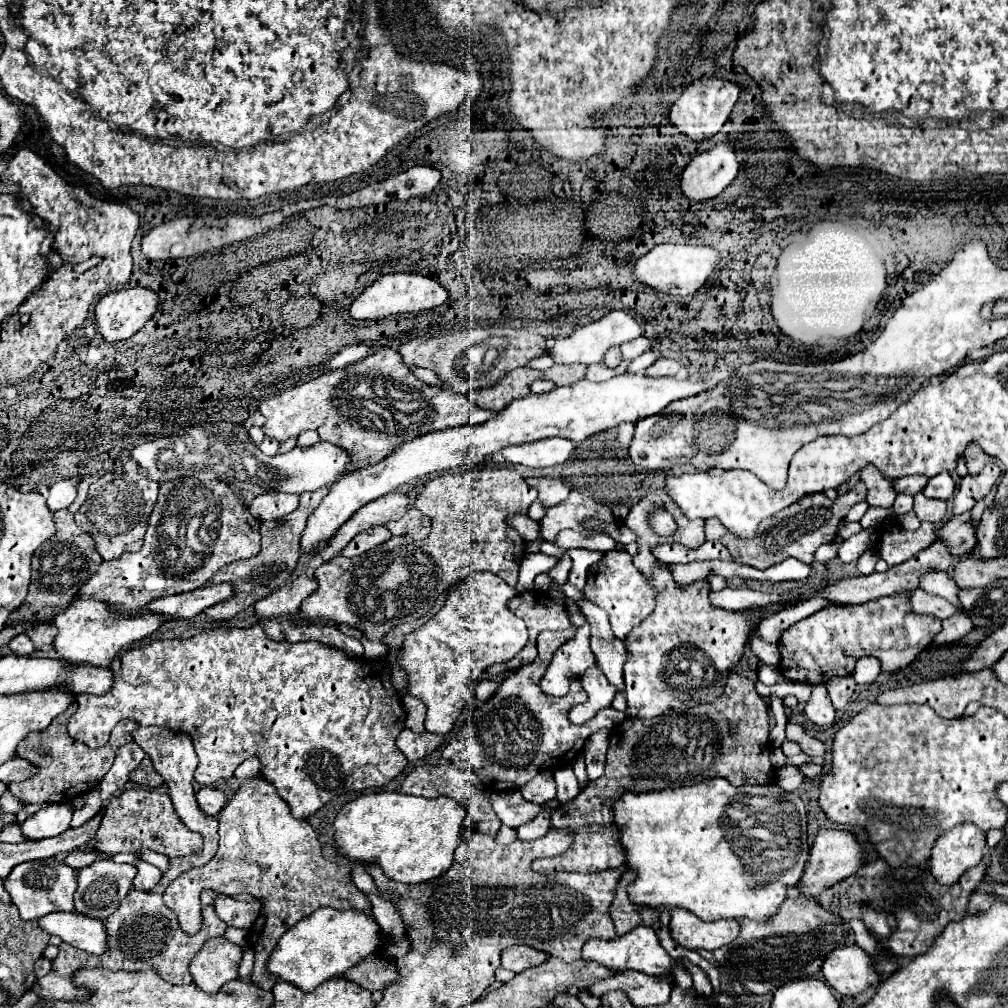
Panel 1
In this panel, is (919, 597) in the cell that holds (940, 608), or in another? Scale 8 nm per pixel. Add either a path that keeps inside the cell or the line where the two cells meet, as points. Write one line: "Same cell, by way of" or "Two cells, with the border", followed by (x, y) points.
Same cell, by way of (931, 602)

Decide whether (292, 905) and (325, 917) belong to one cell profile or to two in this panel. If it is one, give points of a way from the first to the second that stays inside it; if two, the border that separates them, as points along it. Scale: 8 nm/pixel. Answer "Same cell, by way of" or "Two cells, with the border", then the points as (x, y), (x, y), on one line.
Two cells, with the border (271, 956), (285, 931), (293, 928), (300, 920), (307, 918), (312, 912), (320, 908), (356, 909), (371, 913)

